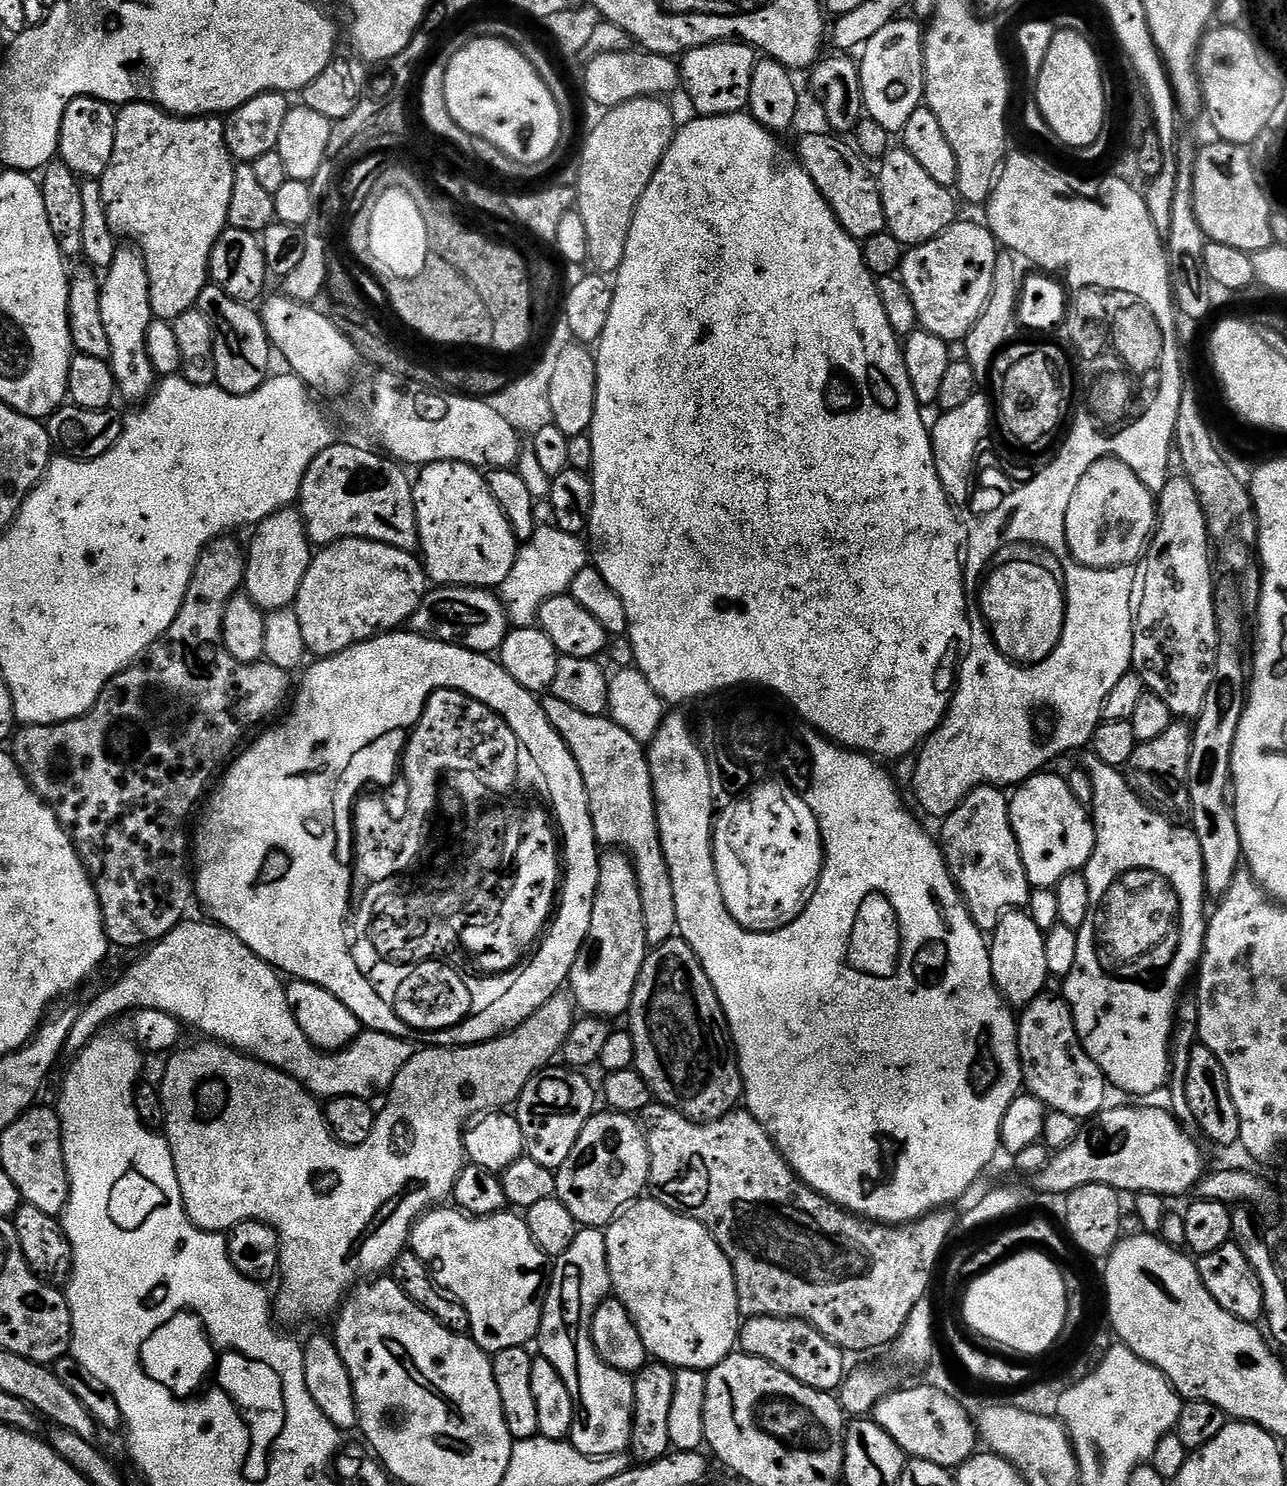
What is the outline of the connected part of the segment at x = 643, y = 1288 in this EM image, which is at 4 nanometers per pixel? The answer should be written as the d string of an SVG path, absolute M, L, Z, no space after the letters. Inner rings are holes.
M640 1198L612 1219L604 1232L608 1255L608 1283L628 1314L645 1353L673 1370L707 1370L732 1355L742 1323L736 1301L736 1283L730 1262L718 1242L697 1220L670 1210L654 1199Z

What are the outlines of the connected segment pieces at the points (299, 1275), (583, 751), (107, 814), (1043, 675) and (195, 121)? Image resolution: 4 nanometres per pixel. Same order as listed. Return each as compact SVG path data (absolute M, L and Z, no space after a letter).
M557 994L550 997L533 1016L526 1018L526 1022L522 1022L514 1031L507 1032L496 1040L485 1044L475 1044L469 1048L424 1046L413 1051L412 1057L409 1058L406 1066L397 1074L391 1088L388 1089L386 1093L388 1101L385 1102L384 1109L381 1107L377 1111L374 1130L370 1130L370 1138L366 1138L366 1142L353 1148L338 1143L332 1137L332 1133L328 1130L328 1124L324 1120L324 1113L318 1107L317 1097L307 1092L298 1081L287 1076L285 1072L263 1064L261 1060L253 1060L252 1057L245 1056L243 1052L238 1052L235 1048L219 1042L192 1044L189 1048L182 1049L181 1052L173 1051L167 1057L167 1059L169 1058L168 1065L164 1068L164 1077L161 1078L160 1084L158 1083L158 1091L162 1109L162 1132L166 1137L169 1150L172 1151L172 1162L176 1167L176 1181L182 1194L184 1213L187 1214L195 1228L200 1228L204 1232L224 1234L247 1220L257 1220L270 1225L280 1239L280 1267L278 1269L280 1293L277 1296L275 1293L274 1296L275 1315L279 1319L281 1316L284 1320L320 1320L323 1316L330 1315L329 1317L331 1317L344 1303L349 1293L353 1291L357 1281L361 1278L372 1278L377 1274L387 1273L400 1253L405 1251L412 1235L413 1224L425 1212L451 1197L456 1179L460 1177L460 1171L466 1167L462 1135L466 1128L464 1120L471 1121L481 1114L487 1114L493 1110L504 1110L515 1105L526 1082L530 1082L532 1076L547 1069L550 1062L557 1059L560 1047L566 1042L574 1023L572 1012L574 1013L573 1001L567 995Z
M551 694L543 697L542 707L550 726L554 726L562 742L566 742L582 774L597 845L623 852L636 872L646 944L664 944L673 939L676 932L676 915L668 870L664 867L664 855L660 852L660 837L656 831L652 777L648 775L645 745L630 738L630 734L607 715L576 712L574 706L566 706L566 702Z
M232 538L211 540L208 543L208 547L204 549L203 554L198 558L192 581L186 590L184 601L174 618L174 622L170 626L170 630L166 630L164 635L152 645L143 662L137 662L131 668L127 668L124 672L117 674L102 690L102 694L96 700L96 706L91 708L84 716L78 716L74 720L66 720L62 724L29 724L21 727L11 737L10 745L12 744L12 748L10 747L10 755L16 761L16 765L20 767L21 775L28 781L32 791L52 809L57 820L60 821L61 828L64 829L69 839L72 840L72 846L76 849L76 855L80 857L85 871L88 872L88 876L92 880L93 887L96 888L96 897L100 903L100 913L104 919L104 932L115 947L116 944L120 948L141 947L140 949L143 949L145 946L151 946L157 940L161 940L167 932L172 932L174 926L185 919L186 913L184 911L187 910L188 903L193 903L194 900L194 880L189 872L190 832L188 815L195 810L196 803L198 803L197 808L201 803L202 797L209 787L208 780L213 779L212 781L215 781L225 771L229 761L237 755L238 749L241 747L240 740L245 739L244 741L247 741L249 739L248 731L251 728L257 727L256 729L259 729L265 722L271 721L273 719L271 716L280 707L283 709L286 701L289 699L289 673L267 662L242 664L233 659L232 655L223 646L222 618L228 603L232 601L233 596L241 591L244 582L245 559L245 549L241 545L239 548L232 541Z
M1072 566L1072 569L1069 570L1068 573L1065 574L1065 576L1062 576L1062 587L1063 587L1063 593L1064 593L1064 629L1061 631L1061 638L1060 638L1060 645L1056 650L1054 650L1054 654L1050 656L1050 658L1046 658L1047 663L1044 664L1043 668L1033 668L1032 671L1026 671L1026 672L1019 672L1016 671L1015 668L1009 668L1008 665L1006 665L1005 661L1006 658L999 655L999 653L996 651L996 648L994 646L994 643L992 641L992 637L989 633L989 631L986 631L983 628L983 625L981 623L978 623L973 626L972 628L972 644L970 646L970 654L966 655L964 658L964 661L961 662L960 668L958 664L958 671L955 673L954 676L954 687L950 693L950 699L948 701L948 713L944 715L944 720L941 722L939 728L935 728L933 732L928 735L927 740L924 741L923 744L920 745L918 749L918 755L915 757L916 760L916 769L912 772L912 792L914 795L916 795L916 800L918 803L920 803L920 808L922 811L925 812L928 816L937 816L937 818L943 818L945 816L949 816L949 814L954 811L956 808L956 805L960 803L961 800L963 800L964 796L967 792L972 792L975 790L975 788L979 788L982 784L990 784L993 786L1005 786L1004 784L1012 784L1011 786L1019 786L1024 783L1025 780L1028 780L1031 778L1031 776L1037 775L1050 760L1054 759L1055 756L1060 756L1063 754L1063 752L1072 752L1075 750L1075 748L1080 748L1089 743L1092 739L1092 732L1097 726L1097 717L1098 713L1103 709L1104 707L1104 699L1107 698L1107 696L1110 694L1110 690L1113 688L1113 686L1119 682L1122 677L1129 671L1130 668L1130 661L1132 658L1132 611L1130 610L1130 594L1132 593L1132 577L1133 573L1128 570L1093 570L1090 568L1085 567L1079 567L1079 566Z
M137 102L125 104L116 112L114 126L114 142L108 168L99 177L100 193L104 203L104 214L108 219L110 230L117 237L125 236L125 241L131 242L138 249L148 275L148 298L152 307L153 317L157 320L174 322L183 312L189 311L195 305L198 294L209 283L208 259L217 238L223 233L228 223L228 207L232 193L233 161L228 155L228 147L224 141L224 120L216 116L174 116L152 102Z

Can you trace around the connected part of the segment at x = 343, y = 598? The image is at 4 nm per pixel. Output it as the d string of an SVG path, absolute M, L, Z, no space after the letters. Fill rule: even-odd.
M345 538L343 540L335 540L333 544L321 547L319 551L312 557L312 561L308 563L306 574L302 578L302 586L298 586L298 594L296 595L296 603L294 611L298 618L298 626L302 628L302 642L305 649L309 653L313 652L313 657L323 658L325 656L333 656L342 650L346 650L355 644L361 644L364 640L370 640L374 636L381 635L386 632L399 629L401 626L407 625L411 621L414 610L418 610L418 606L423 602L426 593L430 588L430 581L424 571L423 563L419 559L412 557L411 551L403 548L395 548L389 544L379 544L373 540L354 540Z

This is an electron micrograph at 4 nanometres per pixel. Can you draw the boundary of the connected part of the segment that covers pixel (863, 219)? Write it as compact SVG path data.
M820 132L806 133L794 147L794 155L810 174L814 186L832 208L832 213L846 234L857 242L866 241L874 234L885 231L884 214L880 211L880 189L873 177L871 180L862 169L852 168L843 150L836 145L837 137L827 135L823 136Z

